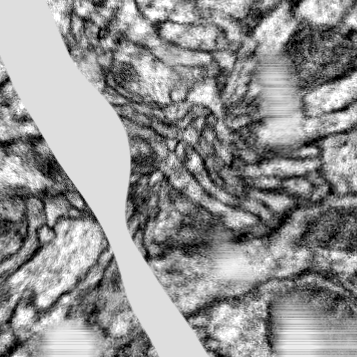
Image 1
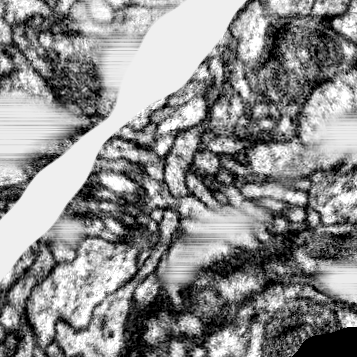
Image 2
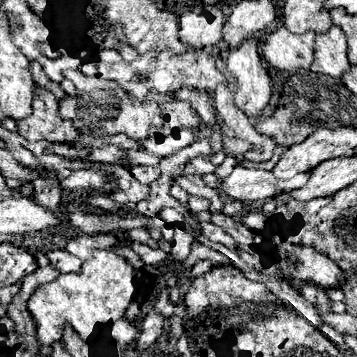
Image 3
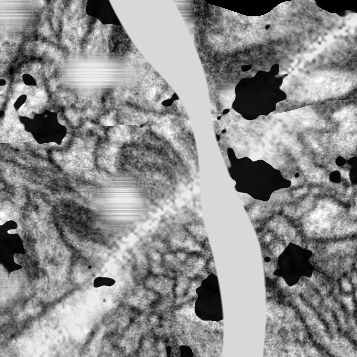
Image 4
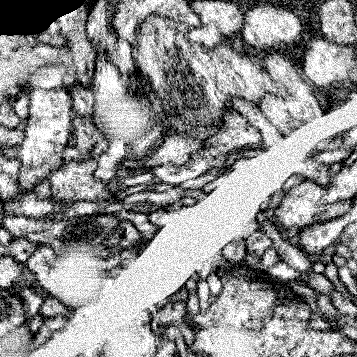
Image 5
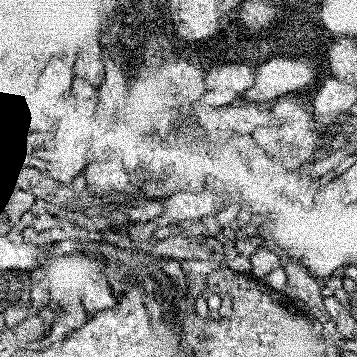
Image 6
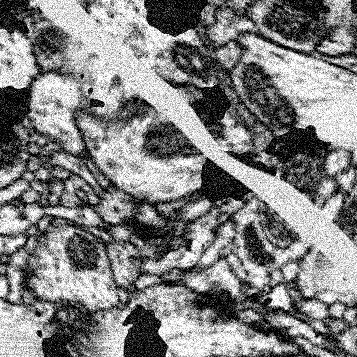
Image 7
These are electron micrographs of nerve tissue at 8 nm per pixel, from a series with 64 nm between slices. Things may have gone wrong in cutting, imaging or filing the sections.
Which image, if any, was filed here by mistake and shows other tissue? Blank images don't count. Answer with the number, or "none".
7

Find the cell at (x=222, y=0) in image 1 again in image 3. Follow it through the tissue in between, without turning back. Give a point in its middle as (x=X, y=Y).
(x=201, y=26)

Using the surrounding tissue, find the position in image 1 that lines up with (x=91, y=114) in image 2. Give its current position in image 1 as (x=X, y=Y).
(x=136, y=97)

